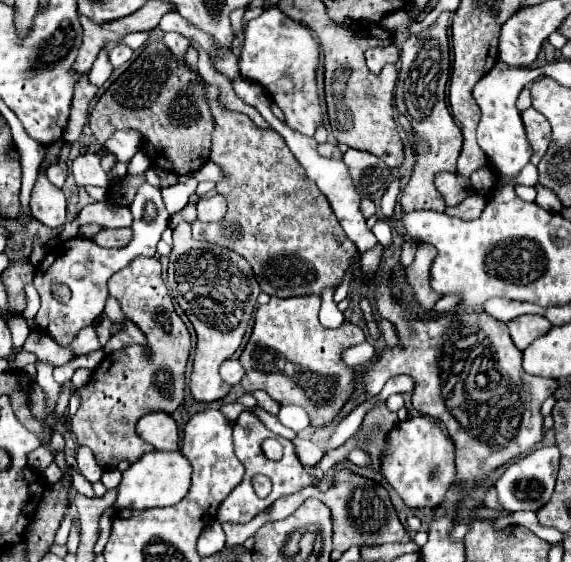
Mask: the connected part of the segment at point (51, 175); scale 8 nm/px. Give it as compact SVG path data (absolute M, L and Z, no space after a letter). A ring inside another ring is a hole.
M54 164L54 166L48 168L46 176L48 176L48 180L50 180L56 188L62 188L62 186L64 186L64 180L66 180L66 170L64 170L60 164Z

